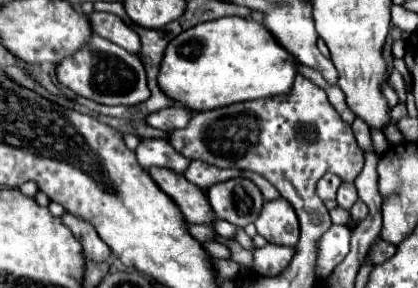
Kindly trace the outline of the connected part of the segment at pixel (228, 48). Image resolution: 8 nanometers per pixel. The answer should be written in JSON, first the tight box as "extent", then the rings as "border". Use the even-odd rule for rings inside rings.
{"extent":[157,16,297,112],"border":[[[227,16],[197,24],[173,38],[165,48],[157,84],[171,100],[201,112],[287,92],[297,76],[295,64],[263,24]]]}

